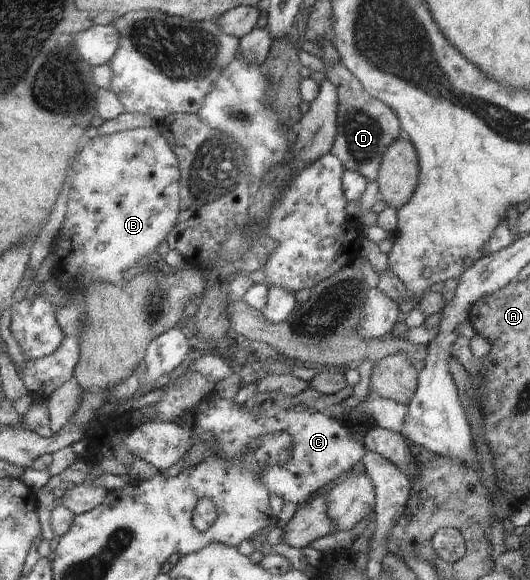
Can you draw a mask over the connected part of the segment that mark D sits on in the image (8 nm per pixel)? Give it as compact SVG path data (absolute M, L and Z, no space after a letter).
M340 59L332 67L324 66L324 69L326 78L336 85L339 98L339 129L331 154L343 162L346 171L358 171L367 182L375 182L386 149L405 135L399 129L397 115L390 106L371 97L363 89L362 81Z

